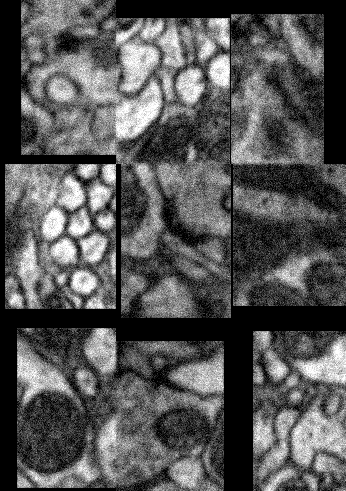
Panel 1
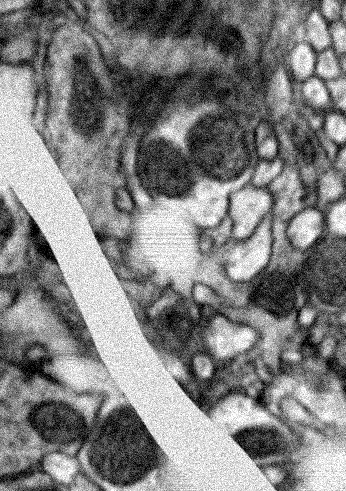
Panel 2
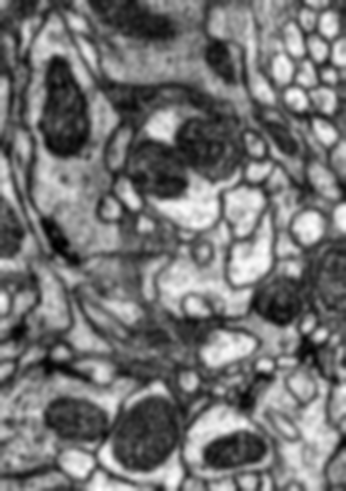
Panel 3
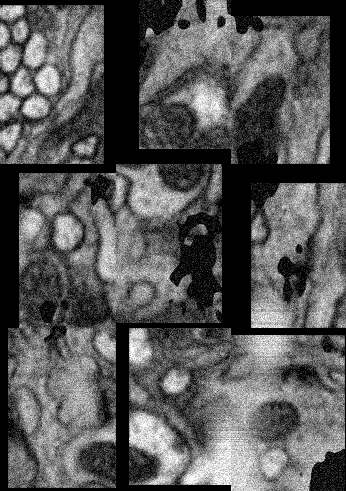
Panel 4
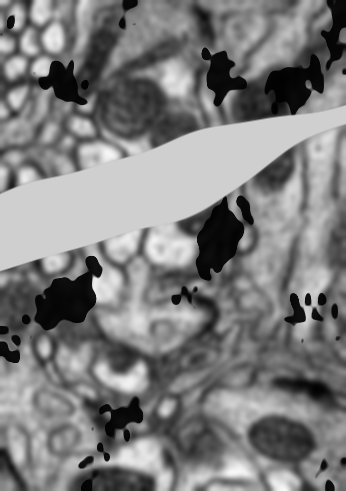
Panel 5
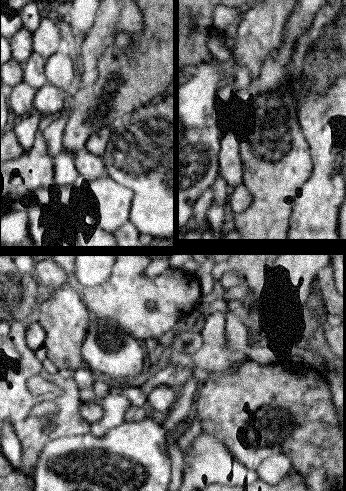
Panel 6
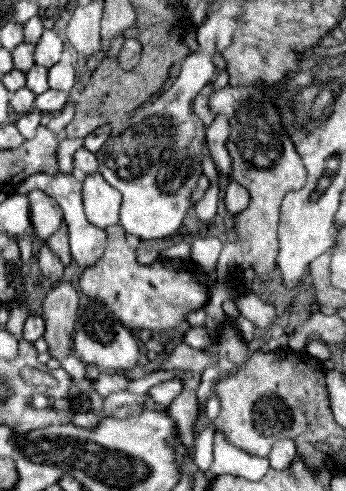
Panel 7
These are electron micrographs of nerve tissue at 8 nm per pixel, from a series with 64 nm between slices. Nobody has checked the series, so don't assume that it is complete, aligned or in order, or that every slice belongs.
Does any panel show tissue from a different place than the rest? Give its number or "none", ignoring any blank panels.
none

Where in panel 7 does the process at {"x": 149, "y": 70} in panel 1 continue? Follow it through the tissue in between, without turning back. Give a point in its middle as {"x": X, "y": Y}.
{"x": 101, "y": 204}

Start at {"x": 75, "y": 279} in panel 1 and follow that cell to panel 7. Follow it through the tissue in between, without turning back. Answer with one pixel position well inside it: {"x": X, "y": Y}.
{"x": 27, "y": 124}

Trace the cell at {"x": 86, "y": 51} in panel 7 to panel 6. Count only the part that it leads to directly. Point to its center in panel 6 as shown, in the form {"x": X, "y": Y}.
{"x": 81, "y": 16}

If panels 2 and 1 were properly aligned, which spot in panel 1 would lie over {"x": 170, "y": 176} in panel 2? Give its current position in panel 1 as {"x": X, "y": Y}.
{"x": 309, "y": 338}

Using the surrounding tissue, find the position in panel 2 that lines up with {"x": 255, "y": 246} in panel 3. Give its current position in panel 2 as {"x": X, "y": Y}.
{"x": 254, "y": 245}

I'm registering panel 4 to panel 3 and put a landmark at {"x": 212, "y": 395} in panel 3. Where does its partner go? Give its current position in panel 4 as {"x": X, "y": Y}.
{"x": 144, "y": 400}

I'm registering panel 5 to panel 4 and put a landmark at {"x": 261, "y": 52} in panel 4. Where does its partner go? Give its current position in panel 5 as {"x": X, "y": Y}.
{"x": 276, "y": 37}

